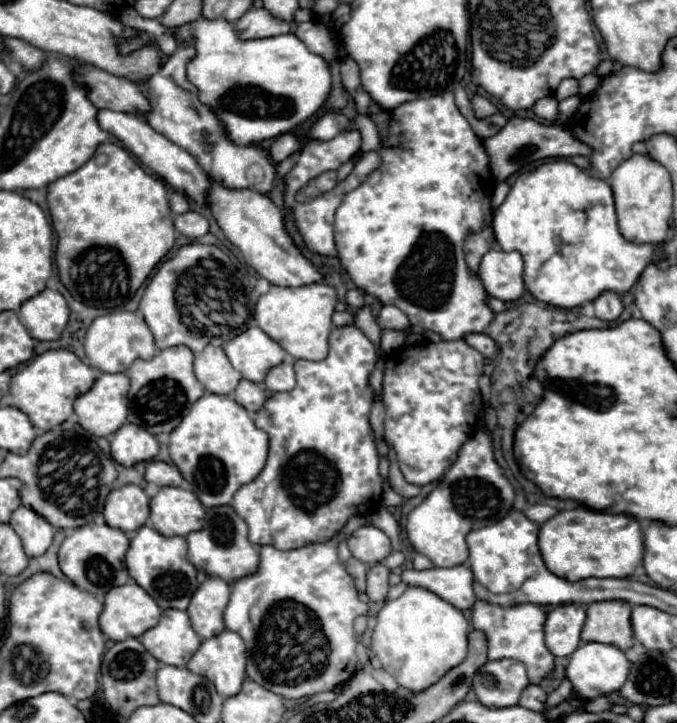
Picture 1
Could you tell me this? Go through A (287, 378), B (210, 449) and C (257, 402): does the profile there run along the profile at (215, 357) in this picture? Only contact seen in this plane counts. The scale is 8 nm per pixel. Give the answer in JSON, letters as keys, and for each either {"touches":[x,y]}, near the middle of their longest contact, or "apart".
{"A":"apart","B":{"touches":[217,393]},"C":{"touches":[235,387]}}

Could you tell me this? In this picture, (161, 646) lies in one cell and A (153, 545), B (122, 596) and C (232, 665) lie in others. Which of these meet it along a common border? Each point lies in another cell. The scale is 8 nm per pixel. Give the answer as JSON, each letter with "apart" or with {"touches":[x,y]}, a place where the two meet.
{"A":{"touches":[174,609]},"B":{"touches":[152,627]},"C":{"touches":[193,653]}}

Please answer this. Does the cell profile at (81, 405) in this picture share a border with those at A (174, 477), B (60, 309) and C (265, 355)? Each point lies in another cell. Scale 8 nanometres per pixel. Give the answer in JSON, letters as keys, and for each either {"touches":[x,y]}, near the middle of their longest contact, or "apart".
{"A":"apart","B":"apart","C":"apart"}

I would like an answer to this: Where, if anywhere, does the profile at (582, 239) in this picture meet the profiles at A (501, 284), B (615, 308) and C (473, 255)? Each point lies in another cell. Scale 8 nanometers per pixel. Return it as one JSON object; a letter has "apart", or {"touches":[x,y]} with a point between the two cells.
{"A":{"touches":[523,263]},"B":{"touches":[608,291]},"C":{"touches":[494,237]}}

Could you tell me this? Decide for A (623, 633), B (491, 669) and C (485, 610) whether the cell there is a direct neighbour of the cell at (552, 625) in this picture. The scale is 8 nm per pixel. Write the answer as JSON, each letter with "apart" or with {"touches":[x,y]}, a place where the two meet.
{"A":{"touches":[584,624]},"B":"apart","C":{"touches":[544,638]}}

